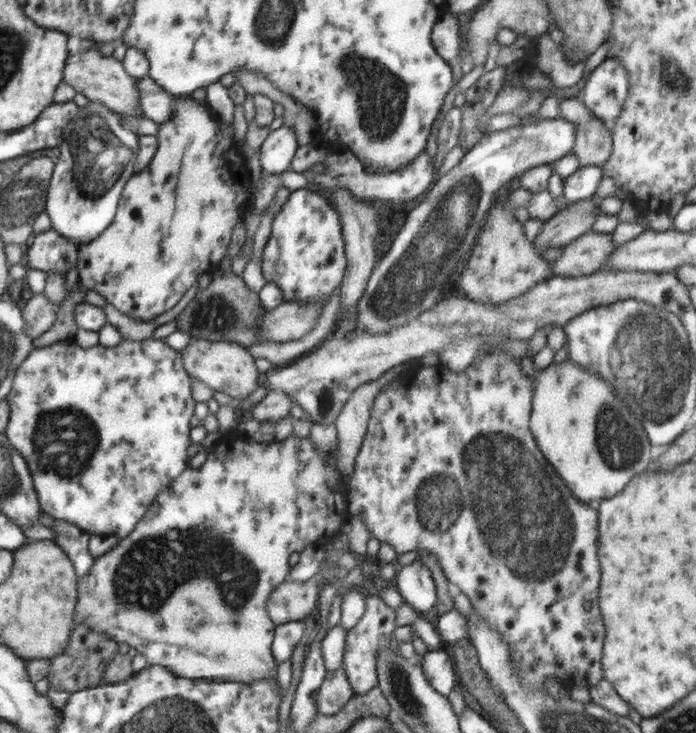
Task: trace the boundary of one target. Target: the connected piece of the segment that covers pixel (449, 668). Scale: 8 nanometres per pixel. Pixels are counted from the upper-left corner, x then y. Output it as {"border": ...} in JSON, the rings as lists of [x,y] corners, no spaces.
{"border":[[[443,650],[427,651],[422,655],[421,670],[433,690],[447,696],[456,683],[457,674]]]}

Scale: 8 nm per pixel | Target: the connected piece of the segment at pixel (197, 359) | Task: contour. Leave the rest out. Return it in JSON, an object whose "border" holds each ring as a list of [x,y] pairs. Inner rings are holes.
{"border":[[[203,339],[189,341],[179,352],[184,359],[184,366],[189,374],[206,384],[212,391],[231,395],[235,400],[243,400],[257,386],[257,370],[253,366],[253,358],[247,354],[247,348],[240,344],[227,341],[211,342]]]}

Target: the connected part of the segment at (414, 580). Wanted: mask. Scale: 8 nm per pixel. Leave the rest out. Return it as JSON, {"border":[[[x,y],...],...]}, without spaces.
{"border":[[[415,559],[410,564],[397,566],[395,572],[396,593],[421,618],[423,612],[436,604],[436,586],[433,586],[432,571]]]}

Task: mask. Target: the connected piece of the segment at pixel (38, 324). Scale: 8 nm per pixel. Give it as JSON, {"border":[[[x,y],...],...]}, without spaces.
{"border":[[[32,294],[23,309],[28,335],[39,338],[53,326],[58,315],[53,308],[53,302],[45,294]]]}

